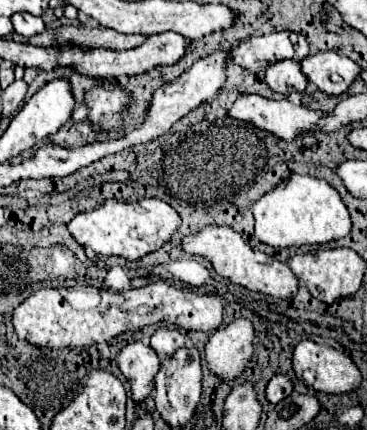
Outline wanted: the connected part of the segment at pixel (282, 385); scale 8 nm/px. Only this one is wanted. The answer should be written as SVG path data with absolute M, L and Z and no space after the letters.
M274 375L266 385L266 399L270 403L278 403L292 393L292 381L286 375Z

